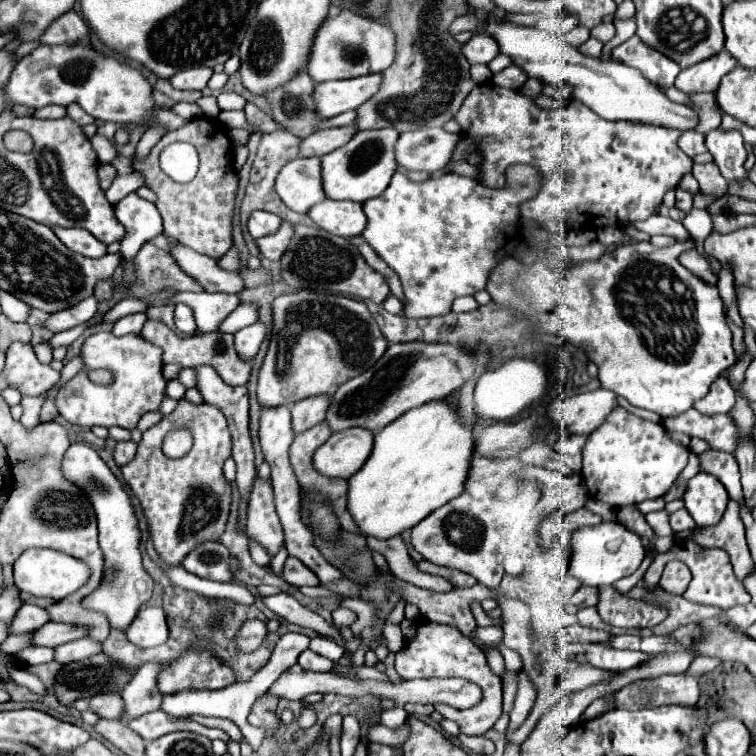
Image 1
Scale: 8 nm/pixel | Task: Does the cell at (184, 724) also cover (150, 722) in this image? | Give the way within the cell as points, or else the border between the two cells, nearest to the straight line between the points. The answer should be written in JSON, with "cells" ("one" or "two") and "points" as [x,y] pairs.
{"cells":"one","points":[[163,720]]}

